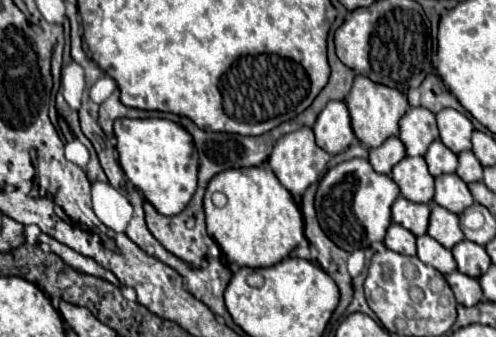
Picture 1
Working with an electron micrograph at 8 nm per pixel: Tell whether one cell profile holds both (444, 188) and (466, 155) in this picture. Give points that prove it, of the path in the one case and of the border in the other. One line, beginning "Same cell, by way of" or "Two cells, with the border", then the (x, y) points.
Two cells, with the border (456, 173), (458, 174), (458, 177), (461, 177), (468, 185)

